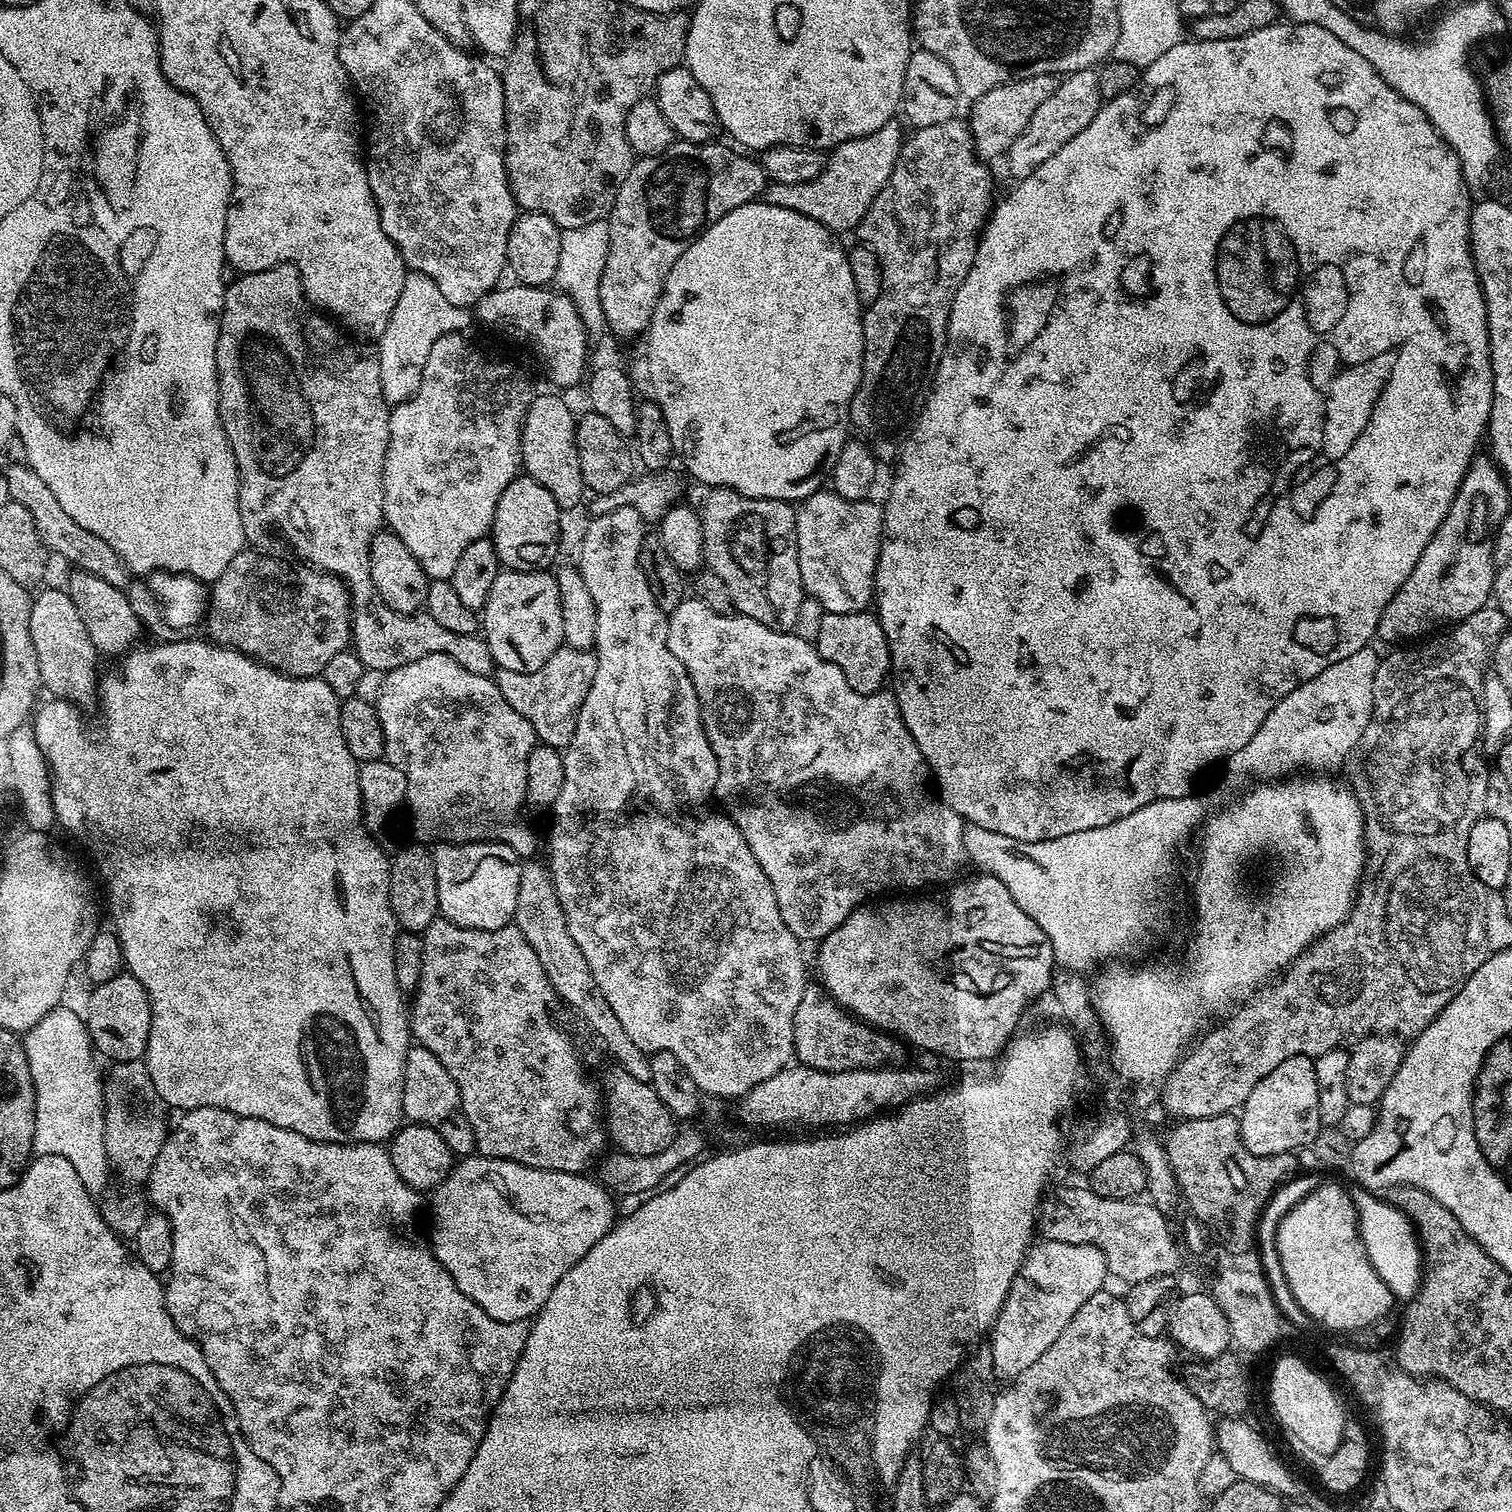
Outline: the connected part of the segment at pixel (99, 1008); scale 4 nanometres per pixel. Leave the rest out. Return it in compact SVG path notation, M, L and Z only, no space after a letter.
M121 974L110 978L110 982L102 982L91 989L92 997L88 1000L88 1012L86 1011L86 1023L88 1033L92 1039L92 1047L101 1057L105 1056L109 1062L117 1064L131 1064L139 1061L143 1057L144 1051L148 1048L150 1038L150 1022L152 1021L152 1011L146 990L138 978L130 974Z

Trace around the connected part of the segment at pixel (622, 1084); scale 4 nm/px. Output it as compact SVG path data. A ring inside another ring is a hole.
M613 1070L605 1078L604 1088L602 1084L602 1112L606 1117L606 1131L609 1141L619 1151L626 1154L662 1154L662 1150L666 1150L666 1146L670 1146L670 1142L674 1142L678 1131L676 1117L670 1114L670 1110L666 1110L666 1106L662 1106L662 1098L658 1098L651 1083L634 1078L619 1070Z

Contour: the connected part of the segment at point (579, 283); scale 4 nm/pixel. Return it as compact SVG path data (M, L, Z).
M607 219L590 222L590 226L566 228L561 231L562 254L558 254L558 270L554 281L555 287L564 292L574 302L582 318L589 337L605 335L606 325L602 314L602 294L600 279L606 266L606 254L610 246L610 230Z

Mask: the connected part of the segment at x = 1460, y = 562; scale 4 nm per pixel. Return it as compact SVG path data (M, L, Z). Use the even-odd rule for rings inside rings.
M1491 455L1473 456L1442 526L1438 526L1434 538L1426 542L1426 550L1422 550L1418 566L1410 570L1410 578L1402 582L1398 594L1394 594L1386 610L1382 610L1376 627L1379 639L1392 644L1388 646L1412 642L1427 637L1441 626L1465 620L1489 603L1498 567L1492 561L1492 542L1500 523L1510 514L1508 492L1510 485L1504 481Z

